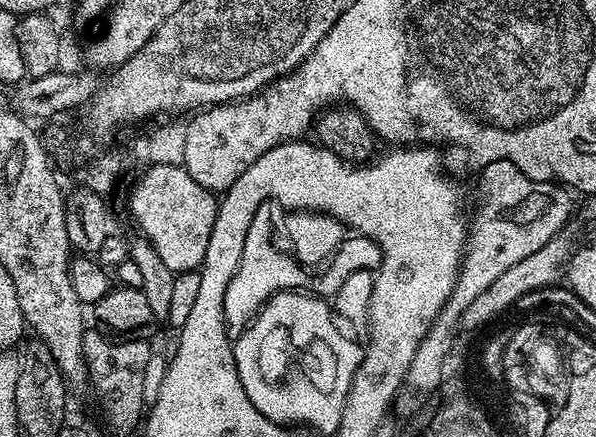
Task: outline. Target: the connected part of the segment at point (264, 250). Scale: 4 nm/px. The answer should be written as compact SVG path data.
M259 222L250 225L246 241L242 245L242 257L224 298L224 321L228 328L229 340L236 340L244 328L252 322L257 311L278 291L290 291L303 288L309 273L303 263L293 257L287 250L279 251L268 239L260 236Z

